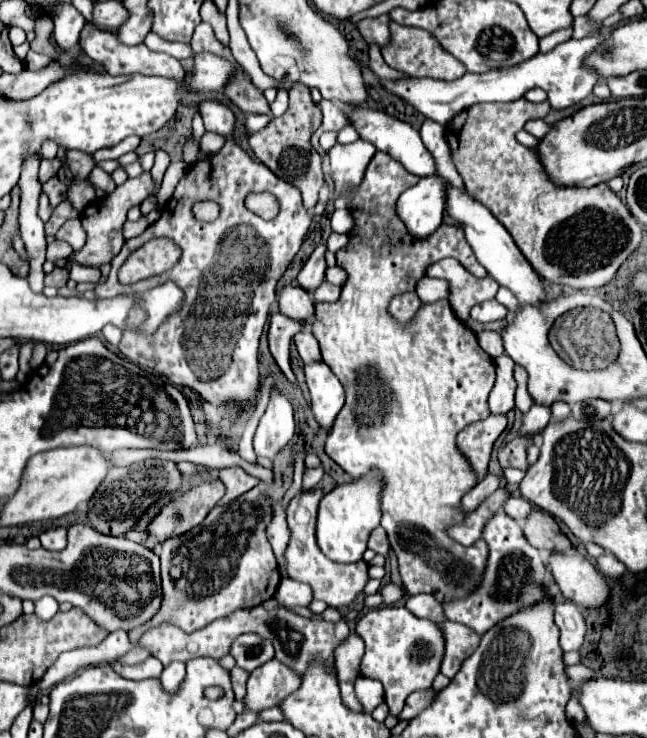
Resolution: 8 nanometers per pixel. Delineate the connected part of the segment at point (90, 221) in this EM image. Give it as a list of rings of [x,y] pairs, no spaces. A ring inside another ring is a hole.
[[[142,174],[138,178],[128,178],[122,186],[118,186],[112,194],[106,194],[102,200],[94,200],[90,202],[84,210],[82,210],[82,226],[88,234],[88,242],[86,246],[80,250],[80,252],[74,252],[70,258],[76,260],[78,264],[84,264],[84,266],[96,266],[100,268],[102,264],[110,262],[122,248],[124,244],[124,236],[122,236],[122,226],[126,222],[126,212],[132,208],[132,206],[140,206],[148,196],[150,192],[154,190],[154,182],[150,178],[150,174]]]

